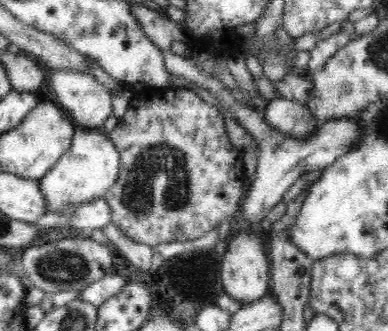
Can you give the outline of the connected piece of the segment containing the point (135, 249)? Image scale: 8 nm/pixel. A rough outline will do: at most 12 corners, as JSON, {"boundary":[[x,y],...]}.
{"boundary":[[114,223],[102,230],[116,253],[152,274],[153,247],[126,237]]}

